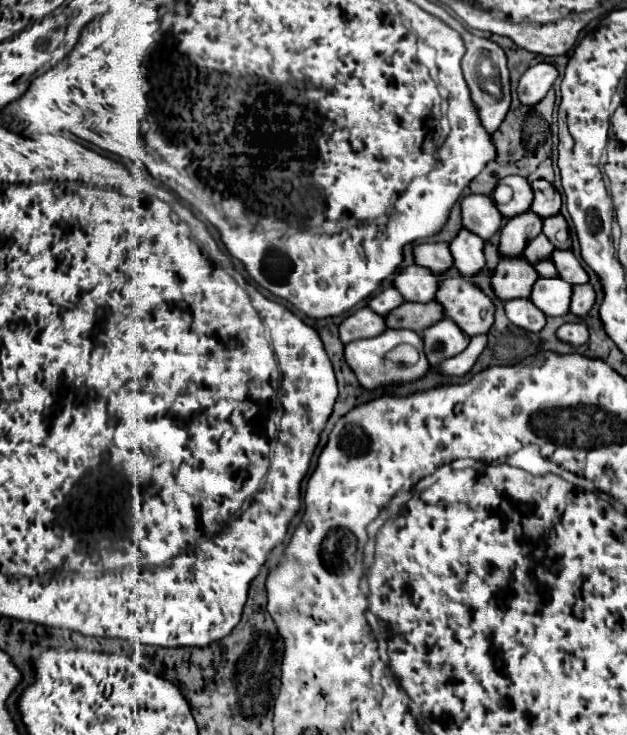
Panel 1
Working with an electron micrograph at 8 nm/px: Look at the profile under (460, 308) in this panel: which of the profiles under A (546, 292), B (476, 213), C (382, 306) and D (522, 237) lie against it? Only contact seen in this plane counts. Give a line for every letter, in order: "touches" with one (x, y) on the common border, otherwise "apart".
A: apart
B: apart
C: apart
D: apart

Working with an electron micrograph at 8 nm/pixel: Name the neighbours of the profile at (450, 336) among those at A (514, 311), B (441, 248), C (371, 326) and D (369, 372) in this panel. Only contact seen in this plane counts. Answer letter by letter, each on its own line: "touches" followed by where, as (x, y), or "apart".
A: apart
B: apart
C: apart
D: touches (425, 353)

